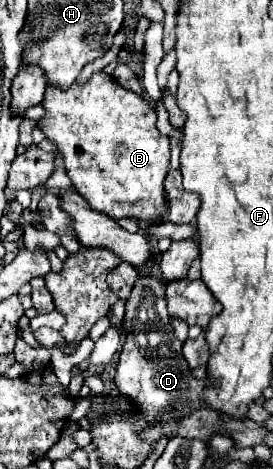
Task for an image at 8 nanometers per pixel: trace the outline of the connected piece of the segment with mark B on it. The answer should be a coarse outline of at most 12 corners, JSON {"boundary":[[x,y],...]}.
{"boundary":[[98,71],[48,85],[38,129],[110,215],[166,213],[170,141]]}

